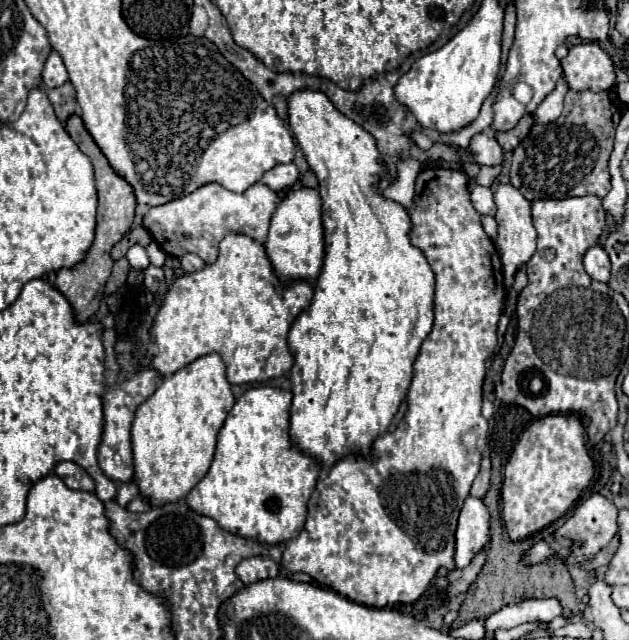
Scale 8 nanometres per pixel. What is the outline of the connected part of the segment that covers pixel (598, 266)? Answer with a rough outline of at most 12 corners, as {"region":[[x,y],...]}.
{"region":[[600,244],[584,254],[584,270],[610,280],[610,260]]}

